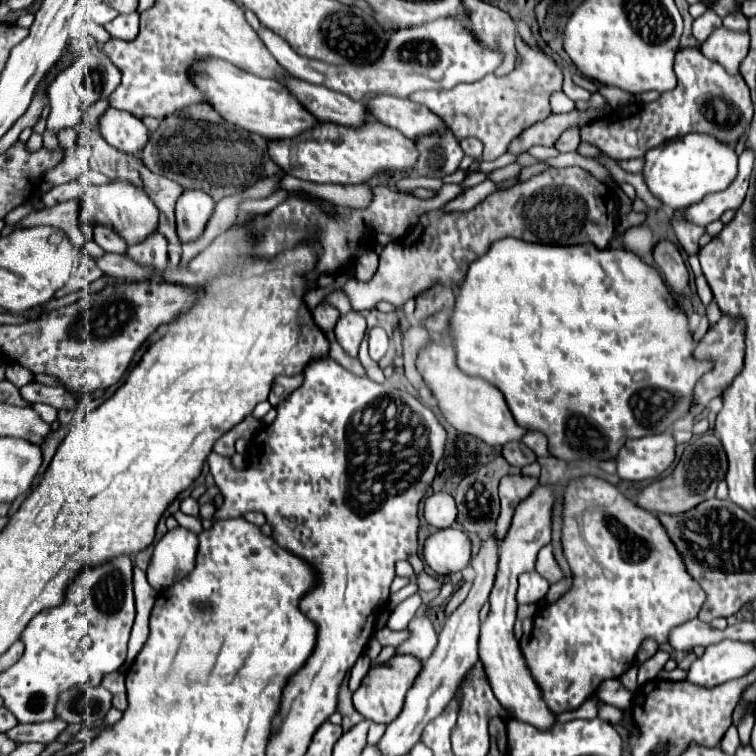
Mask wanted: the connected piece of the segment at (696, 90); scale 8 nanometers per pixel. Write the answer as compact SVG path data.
M684 48L676 54L674 72L678 78L674 90L664 92L656 102L630 104L616 114L586 124L582 128L582 140L596 144L614 160L644 158L648 150L688 132L706 132L718 140L736 144L752 120L752 102L744 78L740 74L730 76L716 62L706 60L696 48Z

